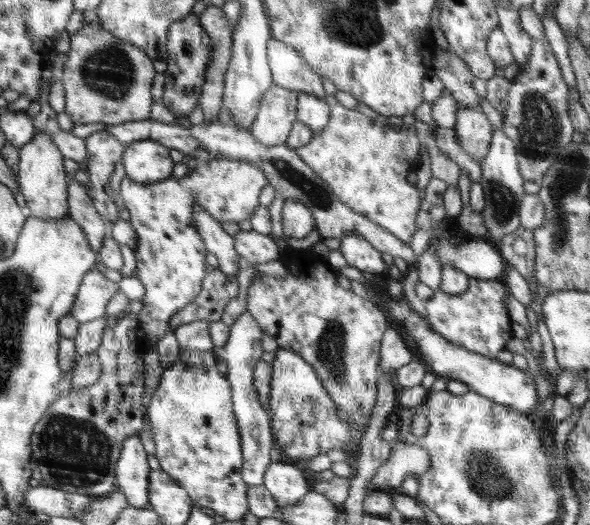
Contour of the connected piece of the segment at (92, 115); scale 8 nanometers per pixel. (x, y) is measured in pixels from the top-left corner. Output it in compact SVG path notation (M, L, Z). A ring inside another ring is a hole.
M100 20L98 24L83 22L83 27L78 32L70 34L68 60L64 63L63 76L60 80L65 94L65 113L68 114L74 124L104 122L113 125L148 119L154 106L151 86L157 73L151 59L136 46L122 42L118 38L112 38L106 30L102 30L103 24Z

